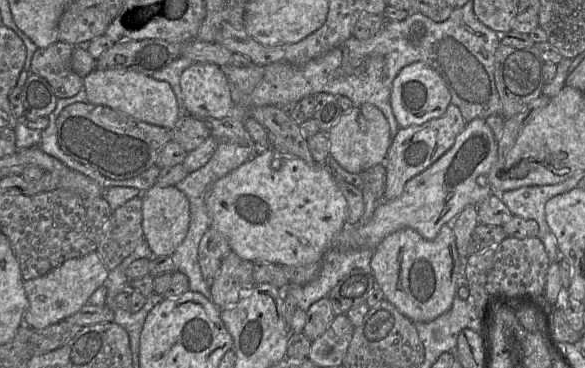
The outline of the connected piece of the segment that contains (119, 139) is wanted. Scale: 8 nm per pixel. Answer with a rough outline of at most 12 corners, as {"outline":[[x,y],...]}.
{"outline":[[77,102],[39,147],[94,178],[156,165],[171,129]]}

